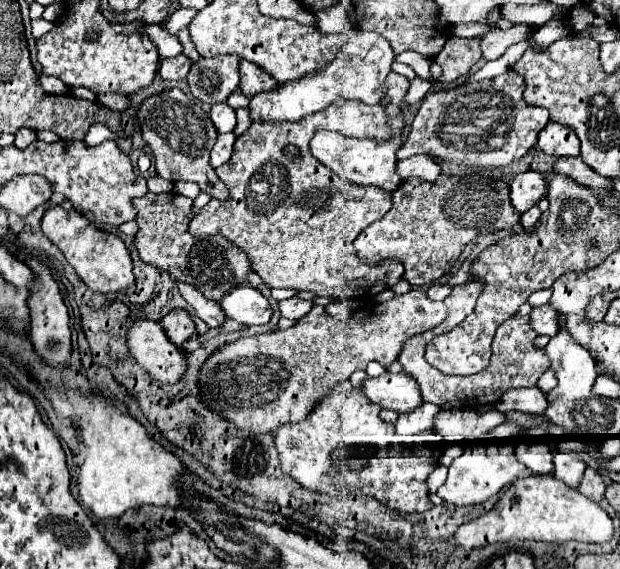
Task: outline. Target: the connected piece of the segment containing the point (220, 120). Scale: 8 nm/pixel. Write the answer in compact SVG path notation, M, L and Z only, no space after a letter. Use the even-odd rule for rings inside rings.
M225 102L223 104L213 104L211 110L209 110L209 118L213 120L215 130L219 134L233 132L233 128L235 128L235 110Z

